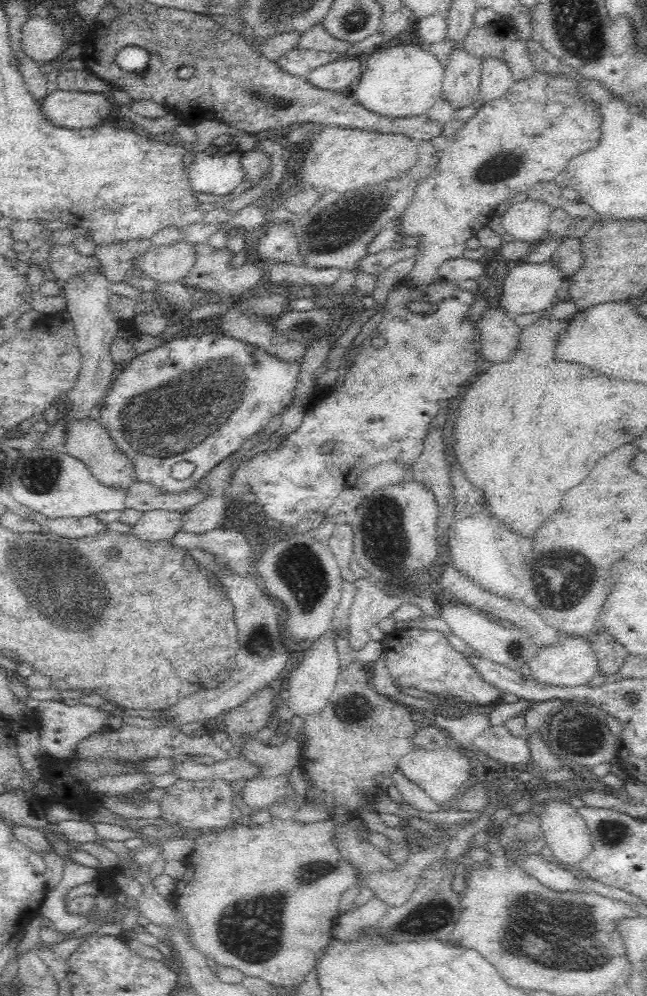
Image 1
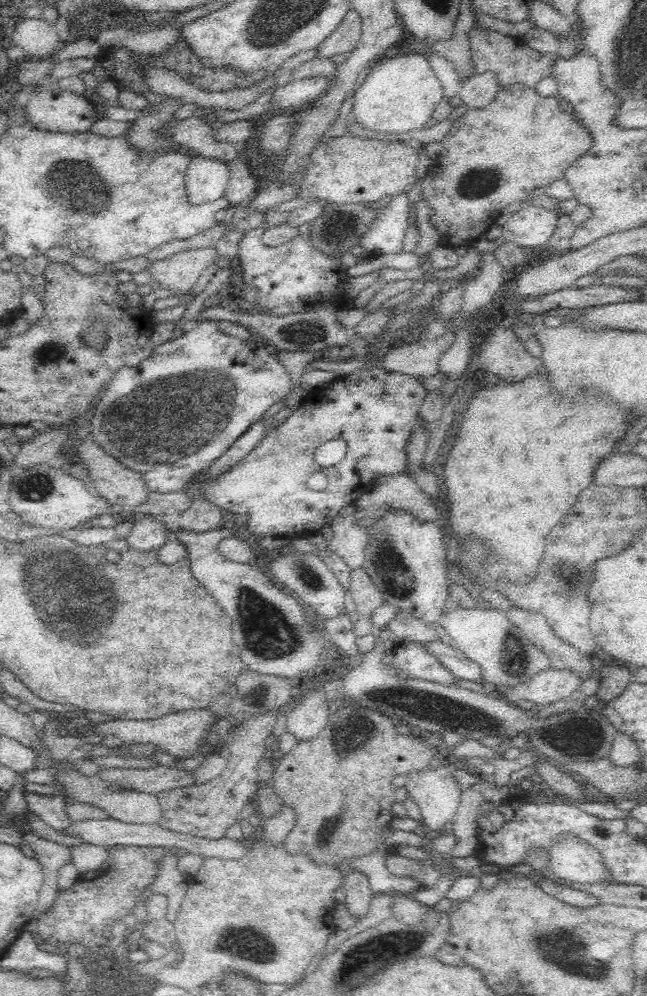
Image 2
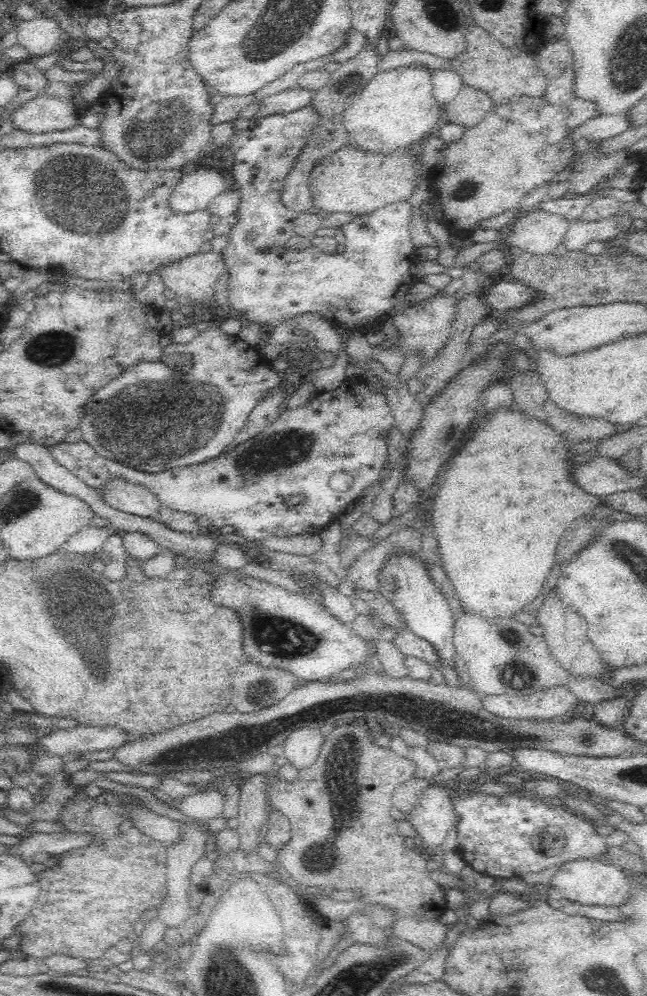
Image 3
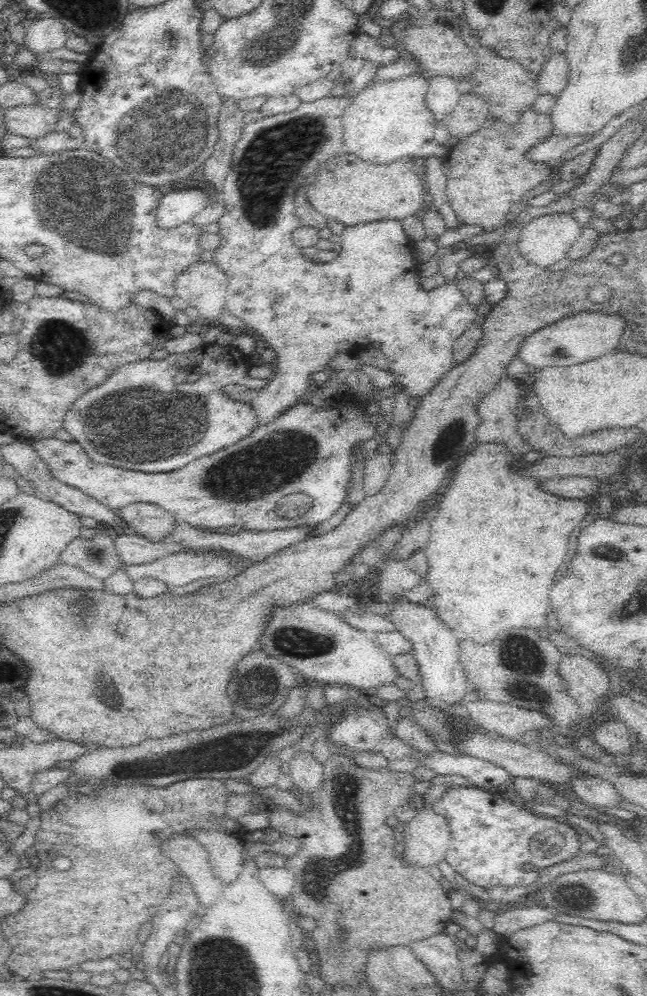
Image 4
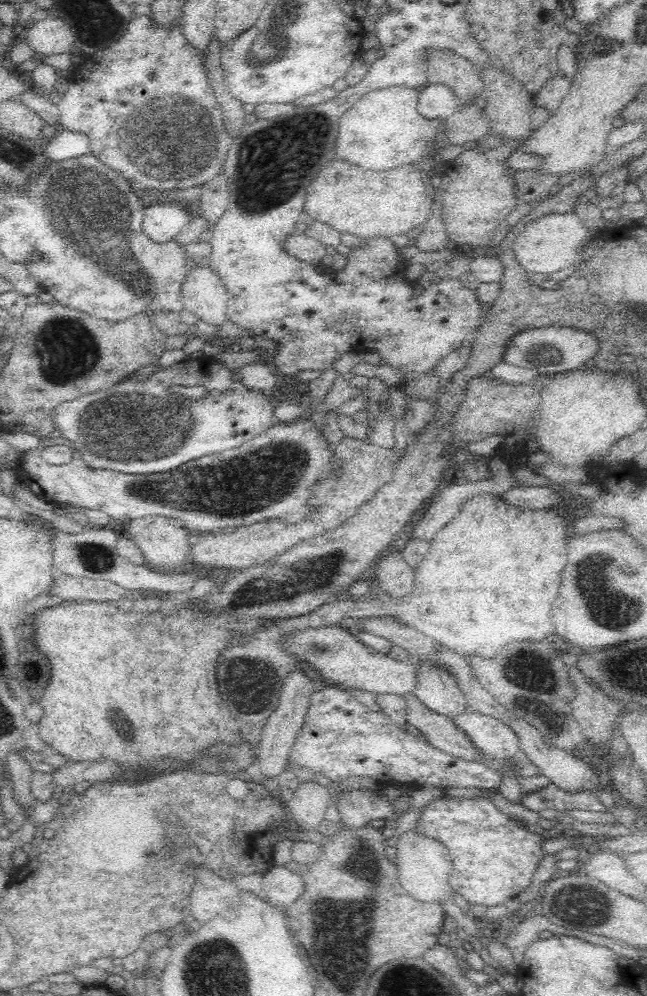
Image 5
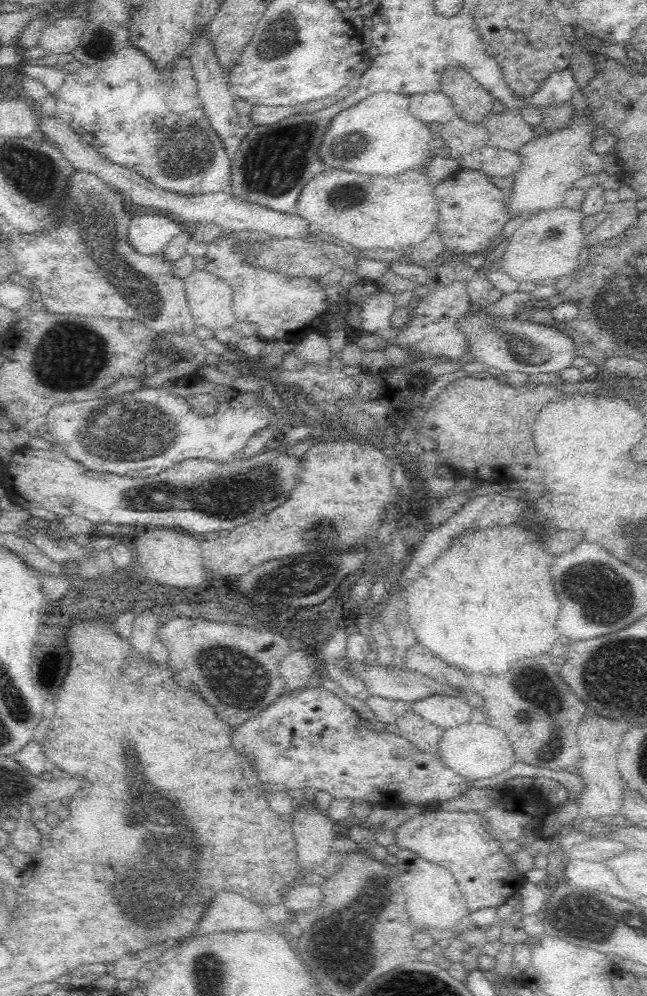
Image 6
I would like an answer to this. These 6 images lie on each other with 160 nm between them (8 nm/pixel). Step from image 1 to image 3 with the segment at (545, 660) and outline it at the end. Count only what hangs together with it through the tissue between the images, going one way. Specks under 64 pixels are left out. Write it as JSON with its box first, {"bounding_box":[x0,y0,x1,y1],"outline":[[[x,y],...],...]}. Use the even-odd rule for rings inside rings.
{"bounding_box":[480,686,577,721],"outline":[[[556,686],[528,696],[483,695],[480,703],[488,713],[504,719],[554,721],[572,709],[577,698],[567,687]]]}

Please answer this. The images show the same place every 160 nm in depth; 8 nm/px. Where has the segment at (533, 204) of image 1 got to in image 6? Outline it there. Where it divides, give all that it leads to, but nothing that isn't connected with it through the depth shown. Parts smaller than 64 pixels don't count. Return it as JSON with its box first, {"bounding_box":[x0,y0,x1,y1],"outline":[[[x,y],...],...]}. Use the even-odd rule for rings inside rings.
{"bounding_box":[496,207,585,282],"outline":[[[565,207],[530,216],[527,222],[508,238],[508,245],[496,262],[496,267],[508,273],[508,277],[516,282],[540,282],[570,274],[577,266],[578,252],[585,236],[582,233],[582,219],[578,211]]]}

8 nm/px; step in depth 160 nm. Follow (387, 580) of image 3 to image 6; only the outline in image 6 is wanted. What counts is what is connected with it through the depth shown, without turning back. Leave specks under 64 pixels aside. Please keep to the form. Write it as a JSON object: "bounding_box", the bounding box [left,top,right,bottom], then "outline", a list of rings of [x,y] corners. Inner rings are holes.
{"bounding_box":[411,695,476,730],"outline":[[[434,695],[424,698],[424,700],[417,700],[412,703],[411,710],[442,730],[454,728],[476,719],[470,718],[472,712],[475,712],[473,707],[470,708],[460,698],[448,695]]]}

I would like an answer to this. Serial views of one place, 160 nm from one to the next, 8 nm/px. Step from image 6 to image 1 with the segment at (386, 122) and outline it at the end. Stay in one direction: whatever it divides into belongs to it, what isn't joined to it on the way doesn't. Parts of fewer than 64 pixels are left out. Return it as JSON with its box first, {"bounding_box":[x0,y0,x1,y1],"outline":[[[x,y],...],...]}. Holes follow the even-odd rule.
{"bounding_box":[349,42,445,118],"outline":[[[417,42],[374,49],[364,60],[361,76],[349,91],[355,103],[372,113],[390,118],[420,116],[443,98],[445,68]]]}

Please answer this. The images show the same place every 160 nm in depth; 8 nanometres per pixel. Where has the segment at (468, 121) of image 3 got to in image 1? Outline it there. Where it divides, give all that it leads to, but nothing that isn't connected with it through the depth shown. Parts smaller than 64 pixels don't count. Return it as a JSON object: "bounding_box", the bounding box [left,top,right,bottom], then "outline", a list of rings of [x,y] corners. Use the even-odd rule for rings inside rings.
{"bounding_box":[478,58,512,103],"outline":[[[484,58],[478,86],[478,103],[490,102],[506,94],[512,80],[509,65],[498,58]]]}

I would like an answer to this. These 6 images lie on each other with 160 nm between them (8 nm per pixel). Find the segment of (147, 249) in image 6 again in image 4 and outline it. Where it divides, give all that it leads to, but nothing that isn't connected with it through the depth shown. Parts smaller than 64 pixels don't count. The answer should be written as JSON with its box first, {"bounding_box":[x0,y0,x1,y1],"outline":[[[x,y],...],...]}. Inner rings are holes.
{"bounding_box":[156,188,209,230],"outline":[[[192,188],[171,192],[165,190],[163,198],[156,208],[156,225],[164,230],[176,228],[190,222],[202,209],[209,205],[206,190]]]}

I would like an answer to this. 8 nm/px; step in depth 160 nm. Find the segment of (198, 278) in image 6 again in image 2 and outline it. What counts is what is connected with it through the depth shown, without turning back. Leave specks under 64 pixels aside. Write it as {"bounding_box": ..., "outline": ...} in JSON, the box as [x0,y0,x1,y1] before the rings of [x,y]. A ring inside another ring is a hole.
{"bounding_box":[149,248,220,293],"outline":[[[215,248],[187,249],[149,264],[152,283],[160,284],[171,293],[192,293],[193,286],[220,255]]]}

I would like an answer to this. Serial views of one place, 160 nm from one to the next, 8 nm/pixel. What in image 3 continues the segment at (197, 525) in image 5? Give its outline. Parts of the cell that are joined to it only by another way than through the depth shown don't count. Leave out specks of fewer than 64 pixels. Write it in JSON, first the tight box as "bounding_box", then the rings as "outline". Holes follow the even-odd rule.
{"bounding_box":[48,374,395,542],"outline":[[[356,374],[350,375],[338,388],[335,388],[331,391],[318,392],[310,399],[309,402],[306,402],[306,404],[304,404],[302,407],[296,409],[284,408],[279,415],[279,418],[273,424],[270,424],[267,428],[264,428],[263,432],[260,432],[260,434],[257,436],[250,438],[247,442],[242,442],[242,444],[234,446],[232,449],[228,448],[227,450],[224,450],[222,454],[218,454],[219,456],[217,458],[212,458],[210,461],[202,462],[199,464],[192,464],[189,466],[164,470],[158,473],[146,473],[100,457],[94,452],[94,449],[92,449],[86,442],[83,441],[76,442],[76,444],[67,444],[63,441],[57,443],[56,445],[52,445],[48,450],[50,451],[50,455],[52,455],[55,462],[58,462],[58,464],[64,466],[64,468],[66,468],[69,472],[72,472],[72,474],[74,474],[74,476],[76,476],[79,480],[84,481],[86,485],[92,487],[94,491],[100,494],[103,492],[103,488],[106,483],[112,482],[112,480],[126,480],[130,483],[136,483],[138,485],[144,485],[144,487],[148,487],[148,490],[152,491],[152,493],[156,495],[156,498],[161,502],[162,505],[174,511],[192,514],[198,519],[200,517],[206,517],[208,518],[208,521],[210,521],[210,524],[218,529],[222,526],[234,526],[235,533],[237,535],[250,541],[261,542],[262,540],[266,540],[266,538],[270,537],[291,536],[304,533],[318,535],[321,532],[321,528],[323,528],[323,526],[326,526],[326,524],[328,524],[331,520],[337,520],[339,514],[342,514],[342,512],[346,510],[346,506],[348,506],[348,504],[361,499],[364,488],[368,488],[370,484],[379,480],[382,468],[387,461],[387,441],[382,440],[382,438],[380,438],[380,434],[383,432],[384,434],[389,434],[390,428],[395,425],[394,418],[392,417],[390,408],[386,403],[385,395],[372,394],[366,383],[360,382],[362,382],[362,379],[358,379]],[[341,471],[342,473],[350,475],[354,481],[352,486],[345,492],[334,491],[334,489],[332,489],[329,485],[331,477]],[[293,494],[302,494],[302,496],[304,496],[306,499],[301,504],[298,504],[292,508],[288,508],[288,506],[284,504],[284,498],[288,498],[288,496],[292,496]]]}

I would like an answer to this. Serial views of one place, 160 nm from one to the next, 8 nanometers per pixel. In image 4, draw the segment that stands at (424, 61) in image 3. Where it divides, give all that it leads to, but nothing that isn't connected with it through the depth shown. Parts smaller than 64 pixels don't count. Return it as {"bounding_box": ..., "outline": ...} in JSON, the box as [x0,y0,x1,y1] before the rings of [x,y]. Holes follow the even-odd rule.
{"bounding_box":[350,33,399,68],"outline":[[[368,33],[356,34],[350,43],[350,59],[363,59],[371,62],[376,68],[395,62],[399,58],[396,47],[384,48],[376,38]]]}

